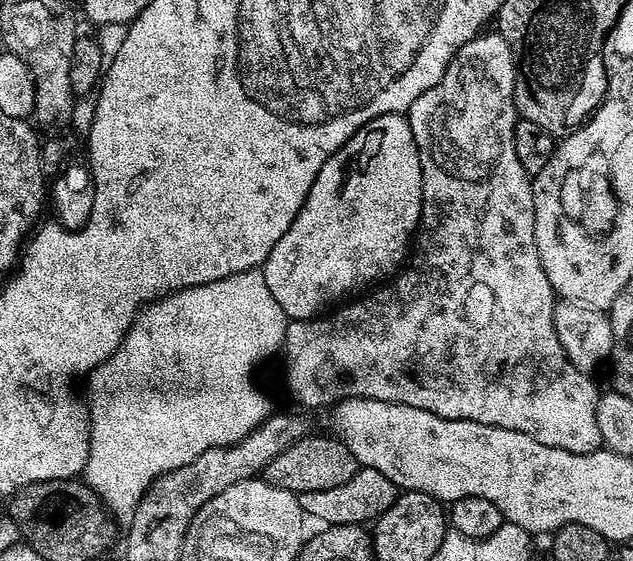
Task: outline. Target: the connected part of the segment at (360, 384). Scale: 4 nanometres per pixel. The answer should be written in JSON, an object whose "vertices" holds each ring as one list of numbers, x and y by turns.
{"vertices":[[487,30,474,36,469,42,465,42,465,46,457,50,457,54,451,60,451,65,447,67,442,78,432,88,425,90,425,94,421,94,421,98,413,102,413,106,407,109,405,115,413,130,413,138,417,142,423,175,423,213,419,215,419,227,413,237,413,251,402,271,390,282,376,287,372,291,376,291,372,296,367,296,364,300,359,300,356,304,341,309,340,312,332,311,318,318,291,320,288,323,285,342,281,349,283,384,287,387,288,394,297,403,304,404,307,408,321,408,325,404,329,406,334,402,348,400,351,396,364,396,370,400,417,406,417,410,429,410,429,414,437,414,441,418,450,420,472,420,482,424,501,426,505,430,521,430,521,434,529,434,529,438,537,438,537,442,545,442,545,446,569,450,573,454,600,451,603,443,601,431,597,426,600,389,595,389,595,384,591,381,592,377,588,373,577,370,577,366,573,366,553,326,553,310,557,297,541,266,541,258,535,241,536,194,531,188,532,177,527,175,525,166,521,166,517,158,515,56,511,53,511,47,505,42,505,38,500,36,498,31]]}

